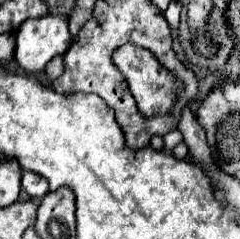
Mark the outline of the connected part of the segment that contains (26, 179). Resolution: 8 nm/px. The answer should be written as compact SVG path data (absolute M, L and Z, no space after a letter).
M23 171L21 175L21 187L31 199L43 199L49 193L49 183L41 179L41 175L33 175L31 171Z

